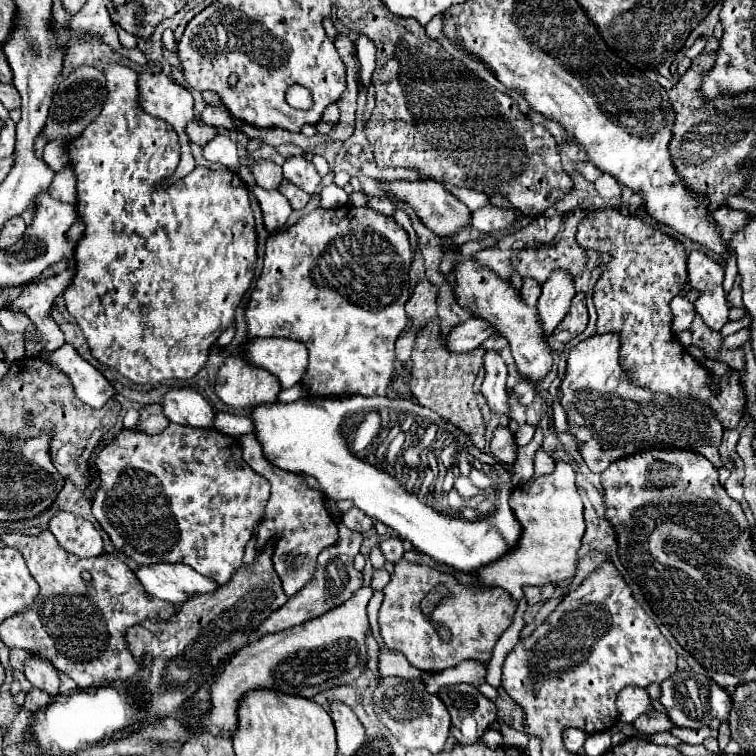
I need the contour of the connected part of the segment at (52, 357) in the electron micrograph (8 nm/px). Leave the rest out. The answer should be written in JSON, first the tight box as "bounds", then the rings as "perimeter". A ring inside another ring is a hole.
{"bounds":[36,344,116,408],"perimeter":[[[64,344],[54,352],[44,350],[38,352],[36,356],[44,362],[58,366],[58,370],[66,374],[68,380],[72,382],[76,396],[92,408],[104,406],[106,400],[110,400],[116,394],[112,384],[90,362],[86,362],[72,344]]]}

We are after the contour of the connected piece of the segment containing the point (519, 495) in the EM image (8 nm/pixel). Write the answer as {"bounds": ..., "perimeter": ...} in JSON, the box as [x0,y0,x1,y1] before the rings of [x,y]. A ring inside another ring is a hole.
{"bounds":[478,460,586,688],"perimeter":[[[556,460],[556,468],[550,476],[542,476],[522,486],[516,486],[510,496],[510,506],[518,522],[522,524],[522,532],[524,532],[522,542],[518,544],[518,550],[510,554],[510,558],[504,558],[502,562],[494,562],[494,566],[486,566],[486,570],[478,572],[482,586],[500,586],[508,590],[512,598],[518,600],[513,622],[494,646],[494,654],[488,662],[486,682],[492,684],[494,688],[500,686],[504,658],[518,644],[520,640],[518,634],[524,627],[523,616],[528,605],[522,588],[526,584],[528,586],[544,586],[552,582],[558,584],[572,578],[578,572],[578,550],[582,546],[586,524],[584,524],[582,500],[578,496],[574,478],[576,478],[574,468],[562,460]]]}

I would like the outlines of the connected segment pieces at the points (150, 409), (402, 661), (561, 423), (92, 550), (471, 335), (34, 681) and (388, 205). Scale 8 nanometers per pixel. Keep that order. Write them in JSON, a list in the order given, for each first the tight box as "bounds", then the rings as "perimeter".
[{"bounds":[136,404,170,434],"perimeter":[[[148,404],[146,408],[140,410],[140,422],[138,422],[136,428],[146,432],[146,434],[158,434],[168,424],[170,424],[170,420],[166,418],[166,414],[162,410],[162,404]]]},{"bounds":[380,648,428,682],"perimeter":[[[384,648],[380,652],[380,674],[382,676],[400,676],[400,678],[406,678],[406,680],[418,680],[418,682],[424,682],[424,676],[428,672],[424,670],[418,670],[416,666],[412,666],[402,652],[398,650],[388,650]]]},{"bounds":[554,400,568,432],"perimeter":[[[554,400],[554,424],[558,432],[566,432],[568,430],[568,420],[564,414],[564,408],[558,404],[558,400]]]},{"bounds":[48,512,104,558],"perimeter":[[[58,512],[50,520],[48,530],[56,536],[58,544],[64,550],[78,558],[92,558],[104,552],[104,542],[98,530],[74,512]]]},{"bounds":[448,316,498,354],"perimeter":[[[472,316],[470,320],[466,320],[464,324],[458,324],[450,336],[448,336],[448,348],[456,354],[460,352],[468,352],[468,350],[474,350],[478,348],[486,338],[498,334],[496,328],[486,320],[478,318],[478,316]]]},{"bounds":[24,654,60,696],"perimeter":[[[32,654],[30,660],[26,660],[24,674],[26,674],[26,678],[30,680],[32,686],[48,692],[50,696],[58,694],[60,678],[58,678],[58,670],[50,662],[46,662],[42,658],[36,658],[36,654]]]},{"bounds":[370,196,394,216],"perimeter":[[[376,196],[370,198],[370,208],[378,210],[378,212],[382,212],[382,214],[388,214],[388,216],[392,216],[392,212],[394,212],[394,204],[392,204],[392,202],[380,200],[380,198],[376,198]]]}]

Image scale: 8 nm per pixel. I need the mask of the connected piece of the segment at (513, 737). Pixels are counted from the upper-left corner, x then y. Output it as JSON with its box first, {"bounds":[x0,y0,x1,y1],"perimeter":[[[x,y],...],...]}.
{"bounds":[498,720,529,750],"perimeter":[[[498,720],[498,724],[500,725],[505,746],[514,746],[516,748],[522,748],[522,750],[527,747],[529,736],[526,733],[514,730],[502,722],[502,720]]]}

